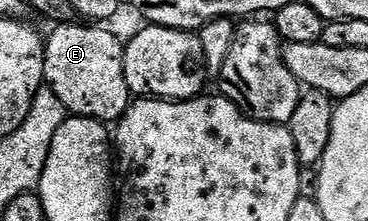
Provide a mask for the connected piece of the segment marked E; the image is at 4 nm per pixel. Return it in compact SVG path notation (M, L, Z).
M83 22L52 27L51 37L46 37L43 49L43 75L46 87L61 98L70 115L117 122L131 107L133 97L125 82L124 41L103 28L106 27L88 26Z

